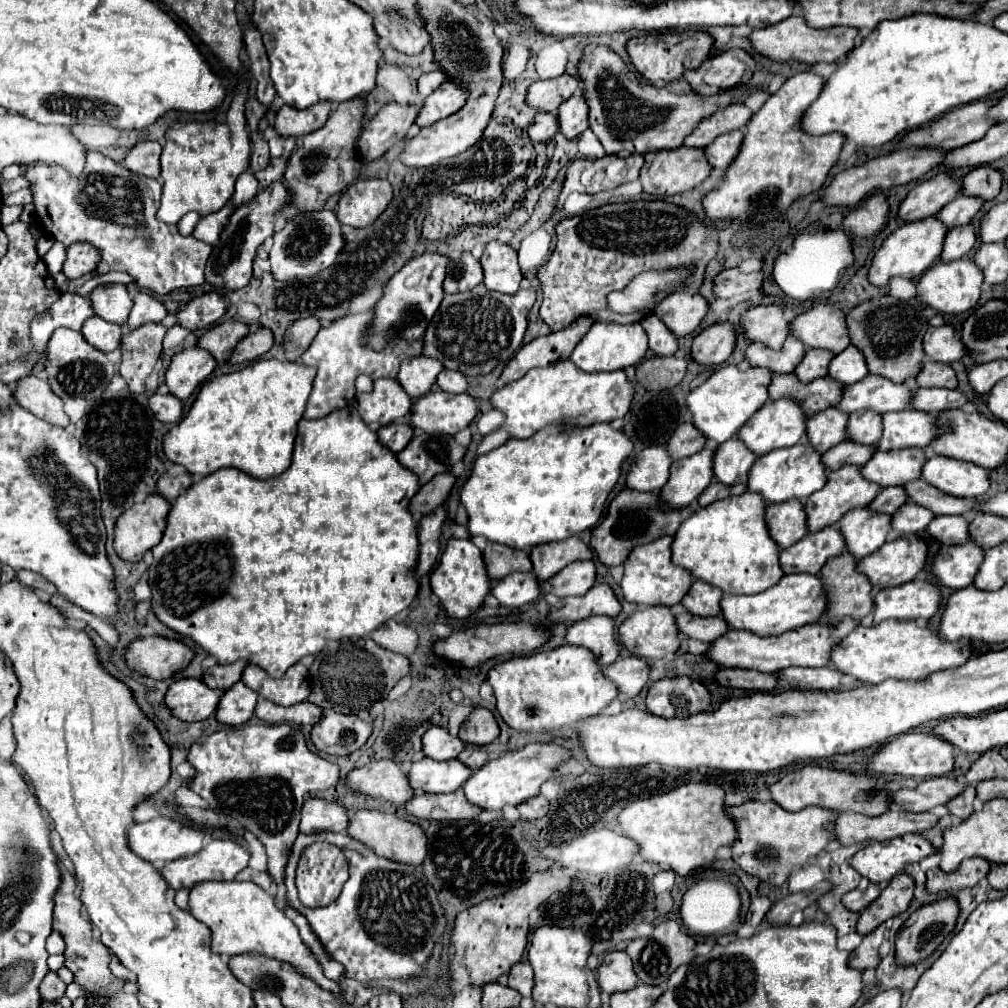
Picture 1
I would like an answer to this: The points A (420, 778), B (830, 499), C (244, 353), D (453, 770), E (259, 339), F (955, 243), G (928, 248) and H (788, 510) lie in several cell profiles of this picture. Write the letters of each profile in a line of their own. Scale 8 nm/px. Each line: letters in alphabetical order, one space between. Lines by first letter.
A D
B
C E
F
G
H

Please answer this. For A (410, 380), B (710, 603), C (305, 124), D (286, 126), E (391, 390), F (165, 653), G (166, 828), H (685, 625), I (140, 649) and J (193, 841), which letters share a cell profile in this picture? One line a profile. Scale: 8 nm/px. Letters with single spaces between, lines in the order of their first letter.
A
B
C D
E
F I
G J
H

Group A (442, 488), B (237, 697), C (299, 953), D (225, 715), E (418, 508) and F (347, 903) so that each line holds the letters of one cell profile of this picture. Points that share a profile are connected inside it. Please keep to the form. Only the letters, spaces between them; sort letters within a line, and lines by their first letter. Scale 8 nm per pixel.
A E
B D
C
F

